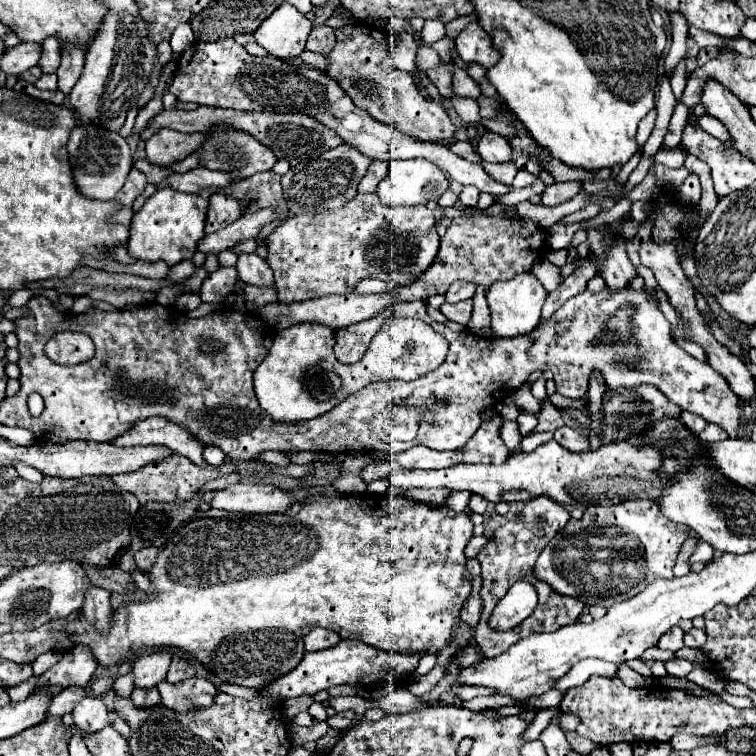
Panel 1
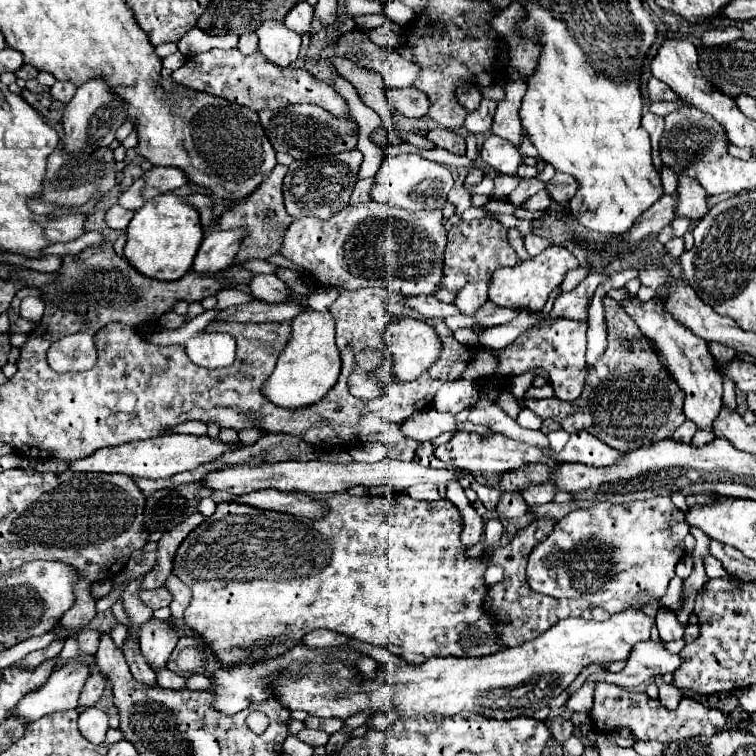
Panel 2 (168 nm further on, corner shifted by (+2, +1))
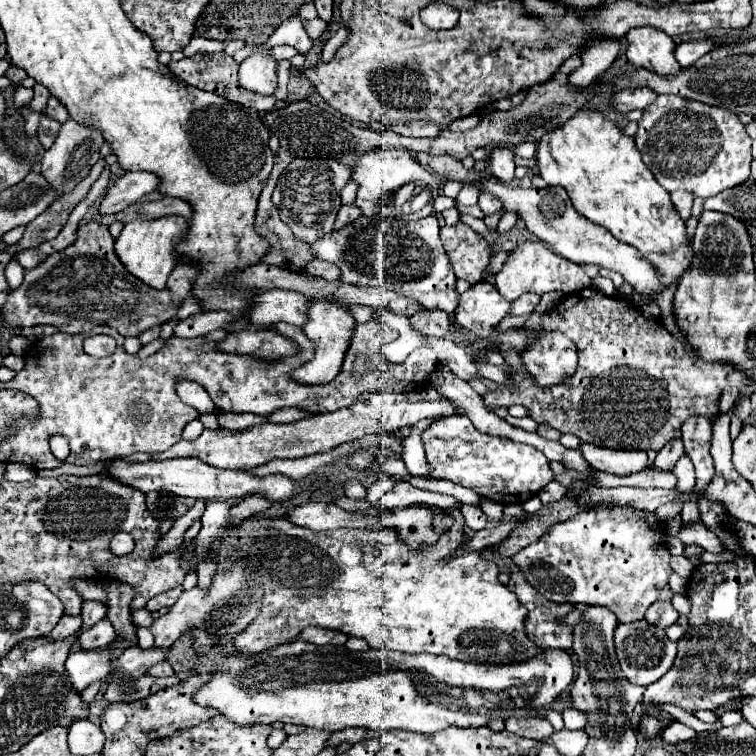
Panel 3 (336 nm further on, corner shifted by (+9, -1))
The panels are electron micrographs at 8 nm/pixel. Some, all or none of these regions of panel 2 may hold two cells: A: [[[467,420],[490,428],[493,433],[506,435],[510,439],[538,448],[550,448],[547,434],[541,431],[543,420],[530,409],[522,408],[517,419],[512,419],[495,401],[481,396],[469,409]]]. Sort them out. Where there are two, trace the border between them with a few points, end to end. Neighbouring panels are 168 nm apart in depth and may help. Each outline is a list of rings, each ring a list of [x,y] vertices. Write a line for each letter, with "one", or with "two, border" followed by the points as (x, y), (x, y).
A: two, border (514, 420), (522, 427), (540, 430)

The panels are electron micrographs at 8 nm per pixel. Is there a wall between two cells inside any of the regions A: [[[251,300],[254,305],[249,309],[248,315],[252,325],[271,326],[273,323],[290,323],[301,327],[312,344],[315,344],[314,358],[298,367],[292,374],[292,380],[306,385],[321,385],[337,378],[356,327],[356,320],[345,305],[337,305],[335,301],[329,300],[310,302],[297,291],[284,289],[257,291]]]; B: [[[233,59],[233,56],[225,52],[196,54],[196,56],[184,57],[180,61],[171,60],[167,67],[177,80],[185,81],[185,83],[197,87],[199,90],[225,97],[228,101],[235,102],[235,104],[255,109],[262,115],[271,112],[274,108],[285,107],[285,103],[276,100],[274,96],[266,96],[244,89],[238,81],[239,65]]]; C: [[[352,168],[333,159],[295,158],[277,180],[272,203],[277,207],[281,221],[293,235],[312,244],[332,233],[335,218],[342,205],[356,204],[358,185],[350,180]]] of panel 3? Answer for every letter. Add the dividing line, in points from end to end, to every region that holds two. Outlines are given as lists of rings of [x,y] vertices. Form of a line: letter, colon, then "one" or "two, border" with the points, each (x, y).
A: two, border (311, 302), (307, 307), (306, 322), (301, 327)
B: one
C: two, border (349, 179), (339, 192), (342, 204)

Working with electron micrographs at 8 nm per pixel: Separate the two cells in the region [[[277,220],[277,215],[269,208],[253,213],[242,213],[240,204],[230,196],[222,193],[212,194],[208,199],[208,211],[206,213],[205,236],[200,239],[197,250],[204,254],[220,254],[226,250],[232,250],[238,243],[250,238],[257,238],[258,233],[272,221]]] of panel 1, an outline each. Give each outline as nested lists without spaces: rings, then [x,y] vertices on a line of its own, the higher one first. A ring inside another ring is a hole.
[[[222,193],[212,194],[208,199],[205,234],[212,234],[221,228],[236,222],[242,216],[240,204]]]
[[[269,208],[259,212],[242,213],[242,216],[236,222],[227,224],[226,227],[212,234],[205,234],[200,239],[197,250],[204,254],[214,255],[226,250],[232,250],[232,248],[244,240],[256,239],[264,226],[276,220],[277,215]]]

